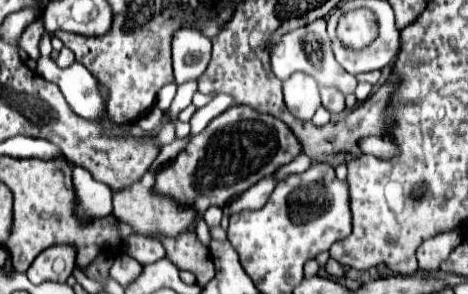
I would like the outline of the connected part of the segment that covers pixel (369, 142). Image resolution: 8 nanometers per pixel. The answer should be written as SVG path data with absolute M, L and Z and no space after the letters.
M365 136L363 140L359 140L359 150L379 158L392 158L399 153L395 144L377 136Z

